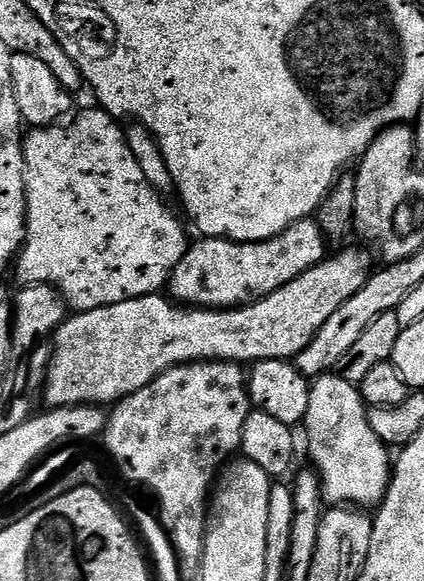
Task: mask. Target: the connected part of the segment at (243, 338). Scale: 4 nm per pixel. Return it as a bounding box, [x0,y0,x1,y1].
[44,249,372,407]

